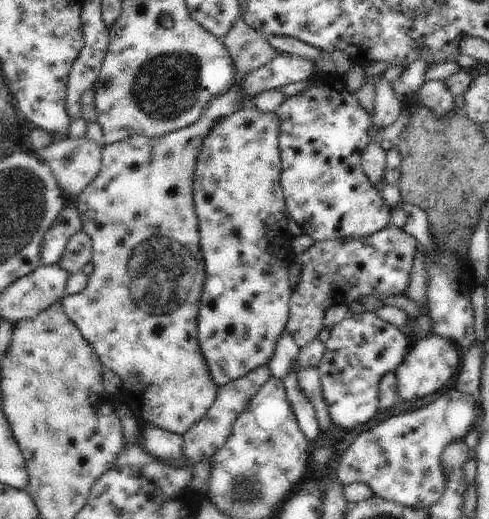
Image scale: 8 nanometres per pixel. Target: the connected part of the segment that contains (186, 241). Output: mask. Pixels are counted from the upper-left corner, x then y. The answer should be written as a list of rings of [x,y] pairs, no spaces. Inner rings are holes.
[[[238,78],[232,89],[226,91],[222,97],[216,97],[204,109],[202,117],[193,125],[158,138],[146,138],[138,135],[128,137],[113,145],[103,145],[100,171],[98,171],[94,181],[76,199],[76,207],[78,207],[78,212],[80,217],[82,217],[82,228],[88,233],[88,237],[92,239],[93,255],[91,262],[94,264],[94,272],[89,277],[86,289],[78,294],[65,296],[61,300],[60,305],[65,315],[78,327],[86,341],[92,345],[94,352],[100,357],[100,361],[102,361],[105,368],[114,371],[122,379],[124,389],[136,397],[134,411],[139,419],[141,428],[146,423],[152,423],[156,427],[183,437],[206,415],[218,394],[218,385],[210,377],[210,369],[208,369],[206,359],[202,355],[200,343],[198,342],[198,317],[206,277],[206,267],[202,251],[200,250],[199,222],[193,201],[193,176],[196,159],[198,159],[198,151],[202,147],[204,137],[212,131],[214,123],[221,121],[222,117],[229,117],[236,111],[243,109],[244,93],[242,93],[242,87],[240,87],[240,80]]]

